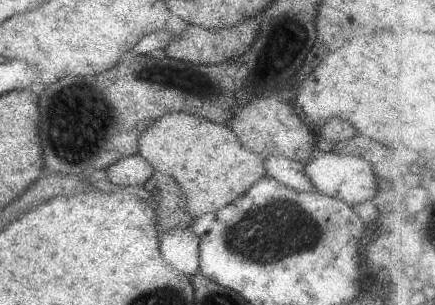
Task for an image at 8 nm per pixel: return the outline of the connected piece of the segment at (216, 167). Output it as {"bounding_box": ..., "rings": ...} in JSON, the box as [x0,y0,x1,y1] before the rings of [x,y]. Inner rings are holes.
{"bounding_box":[137,112,266,217],"rings":[[[172,112],[160,116],[140,133],[137,139],[137,154],[148,161],[154,171],[173,177],[177,181],[185,195],[184,207],[192,216],[198,217],[223,208],[252,187],[255,181],[266,176],[264,158],[247,150],[237,138],[237,130],[230,124],[217,124],[186,112]]]}

